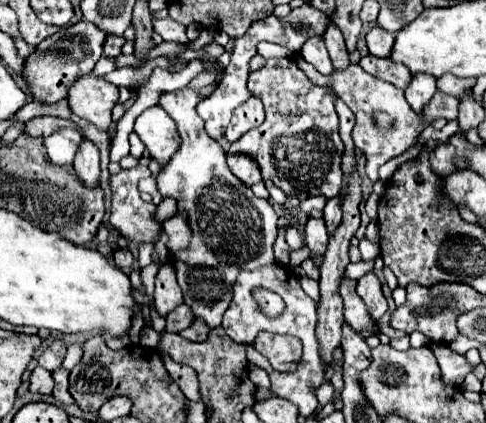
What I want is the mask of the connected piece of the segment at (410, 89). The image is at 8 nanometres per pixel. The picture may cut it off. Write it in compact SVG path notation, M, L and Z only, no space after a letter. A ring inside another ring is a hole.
M414 73L410 85L404 89L406 91L406 99L410 103L410 107L420 113L422 107L434 97L436 93L436 77L430 77L428 73Z

